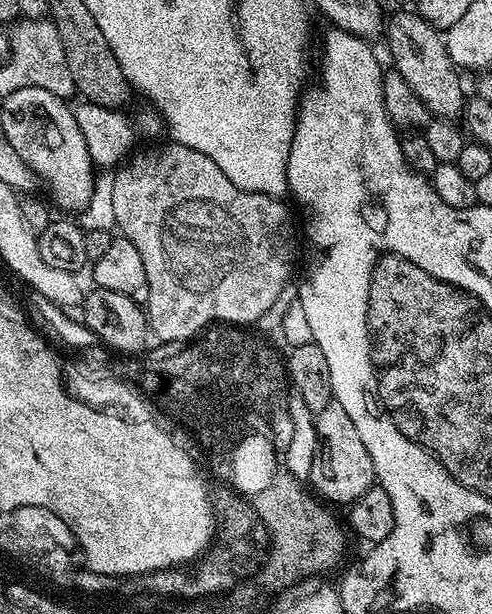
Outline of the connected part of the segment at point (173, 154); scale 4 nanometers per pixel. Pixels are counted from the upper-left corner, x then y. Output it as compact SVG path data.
M170 141L169 146L157 146L154 150L145 150L142 154L134 153L132 157L128 159L116 171L117 175L113 178L113 202L111 202L111 209L115 212L115 220L117 221L116 229L127 240L131 240L131 244L135 244L135 248L139 248L139 256L143 256L143 268L147 268L147 284L149 285L149 300L147 303L147 317L149 319L149 326L153 330L154 339L159 343L167 342L167 344L173 344L177 339L181 338L181 335L186 336L192 330L196 330L197 326L208 327L212 322L237 322L233 324L245 324L241 322L257 322L273 305L277 302L277 297L285 290L285 285L289 282L289 277L293 274L293 253L296 252L297 246L293 243L293 218L289 215L289 210L284 206L284 201L281 198L272 198L269 194L256 194L255 192L247 192L243 188L239 188L235 184L231 184L231 180L227 180L227 176L223 176L223 171L220 170L219 164L215 164L215 160L211 160L211 156L203 156L203 152L195 152L195 148L187 148L183 144L179 144L175 141Z

